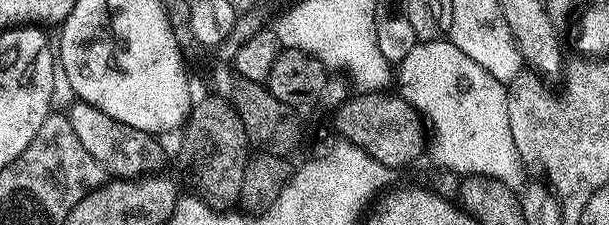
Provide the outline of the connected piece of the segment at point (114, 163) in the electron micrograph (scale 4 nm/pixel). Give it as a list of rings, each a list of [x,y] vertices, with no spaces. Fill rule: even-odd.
[[[73,100],[67,109],[67,117],[79,144],[83,144],[87,153],[99,160],[106,175],[114,179],[140,178],[162,169],[161,161],[165,158],[165,150],[157,143],[160,141],[154,135],[139,128],[131,128],[131,124],[123,124],[107,116],[107,112],[80,100]]]

